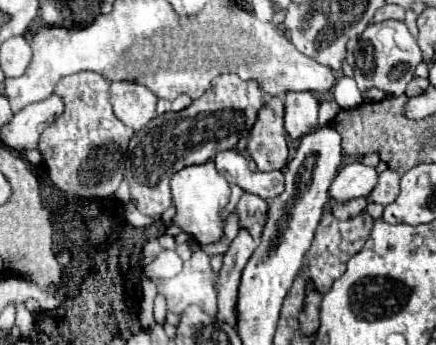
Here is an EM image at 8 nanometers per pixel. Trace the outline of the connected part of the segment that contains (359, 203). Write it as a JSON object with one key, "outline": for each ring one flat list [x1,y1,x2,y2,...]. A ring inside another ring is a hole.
{"outline":[[356,197,356,199,350,199,346,203,338,203,338,201,330,201,330,207,332,207,332,213,338,217,338,219,348,219,348,217,354,217,358,213,362,213,368,205,368,199,366,197]]}

